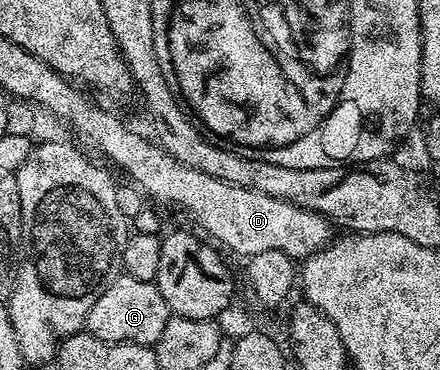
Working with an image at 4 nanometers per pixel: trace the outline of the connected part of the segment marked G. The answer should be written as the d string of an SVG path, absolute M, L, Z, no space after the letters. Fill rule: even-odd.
M122 276L110 284L107 292L95 300L95 304L91 304L91 312L87 312L85 317L84 329L99 340L134 342L140 346L154 347L170 316L167 300L163 300L156 282Z

